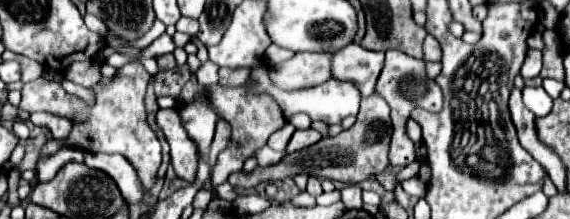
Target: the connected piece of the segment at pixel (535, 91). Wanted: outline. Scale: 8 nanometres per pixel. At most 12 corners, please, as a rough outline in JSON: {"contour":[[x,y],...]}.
{"contour":[[525,87],[523,103],[537,117],[545,117],[553,99],[543,87]]}

